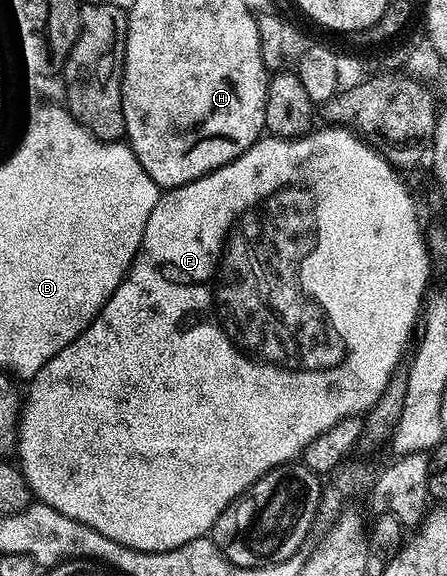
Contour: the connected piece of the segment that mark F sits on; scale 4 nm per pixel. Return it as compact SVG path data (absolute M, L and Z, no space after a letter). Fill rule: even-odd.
M321 128L306 134L303 138L275 138L273 136L263 136L247 148L236 160L224 164L219 170L214 170L211 174L205 174L195 182L189 182L183 186L176 186L167 189L161 195L148 218L148 224L144 228L142 246L138 250L138 255L134 258L134 263L130 266L126 279L112 292L112 296L104 304L104 308L94 317L92 324L68 348L56 352L36 376L29 379L28 386L30 391L25 391L24 401L20 406L20 417L18 420L18 444L16 447L16 458L20 463L22 475L26 477L26 482L30 486L31 495L41 505L52 508L68 520L76 520L80 524L88 524L100 536L108 536L108 540L116 540L116 544L124 544L133 550L143 550L144 552L164 552L165 550L175 550L192 540L209 535L213 531L216 520L229 508L230 503L238 501L243 494L249 490L257 478L263 478L269 470L276 469L277 466L284 466L293 463L302 453L302 449L312 440L316 440L332 424L344 420L344 416L349 414L361 415L369 412L380 400L380 396L388 388L388 384L394 379L395 374L399 373L402 362L402 353L406 350L406 345L410 342L410 333L420 322L420 315L424 309L424 299L427 297L426 281L430 278L430 256L426 252L426 242L422 239L422 230L418 227L418 210L414 207L414 202L410 199L410 194L406 191L406 186L402 183L403 175L391 166L388 160L384 160L374 151L373 146L362 141L357 134L351 133L345 128Z

